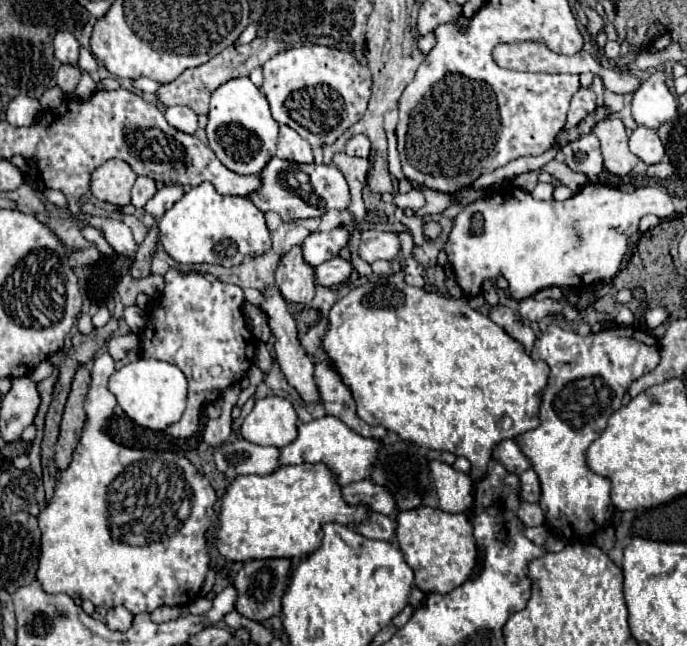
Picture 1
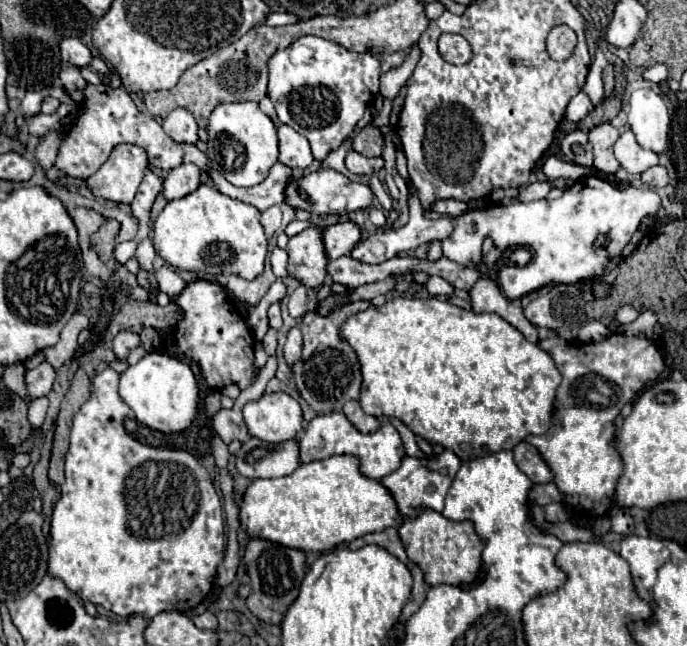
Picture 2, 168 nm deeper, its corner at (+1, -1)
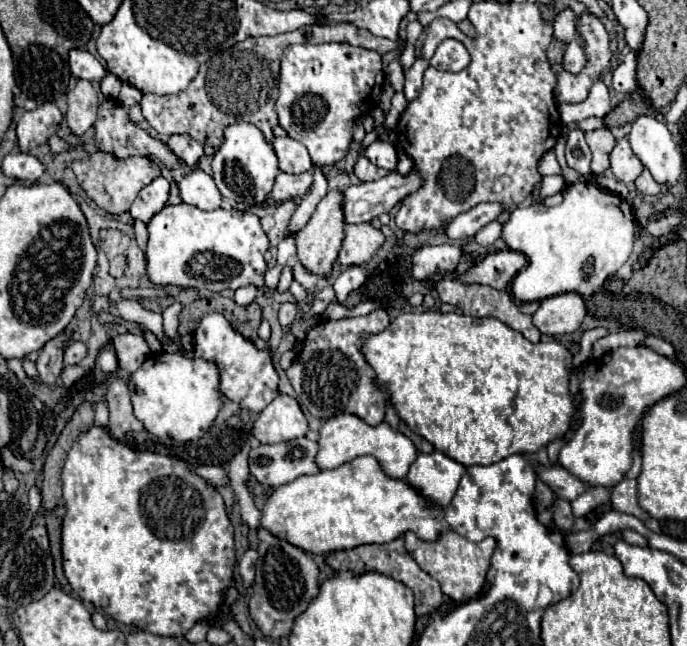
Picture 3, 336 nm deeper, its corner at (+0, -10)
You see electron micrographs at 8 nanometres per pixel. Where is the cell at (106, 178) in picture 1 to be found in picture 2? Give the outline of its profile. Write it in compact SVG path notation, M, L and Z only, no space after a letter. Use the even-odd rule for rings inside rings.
M134 145L114 147L108 161L86 179L96 197L130 205L148 167L146 153Z

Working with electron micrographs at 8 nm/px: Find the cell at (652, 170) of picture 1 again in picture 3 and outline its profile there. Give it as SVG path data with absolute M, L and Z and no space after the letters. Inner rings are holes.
M643 170L641 176L635 180L635 188L637 188L637 192L641 192L645 196L657 196L661 192L661 186L655 184L655 180L651 180L651 174L647 170Z

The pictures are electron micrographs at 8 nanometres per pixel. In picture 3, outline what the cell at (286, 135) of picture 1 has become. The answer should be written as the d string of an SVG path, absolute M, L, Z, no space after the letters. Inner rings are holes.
M285 136L285 138L275 138L273 140L273 150L279 158L279 170L289 172L289 174L301 174L313 170L309 152L303 144L297 140Z

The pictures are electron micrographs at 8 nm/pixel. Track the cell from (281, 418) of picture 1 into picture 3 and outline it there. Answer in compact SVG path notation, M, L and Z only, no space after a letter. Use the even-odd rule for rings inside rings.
M279 394L259 414L253 424L253 436L261 444L277 444L305 436L309 430L307 418L295 398Z

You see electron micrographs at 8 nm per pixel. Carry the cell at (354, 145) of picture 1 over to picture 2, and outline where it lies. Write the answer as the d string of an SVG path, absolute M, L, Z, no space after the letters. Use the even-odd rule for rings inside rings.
M372 125L362 127L352 139L352 149L364 157L380 157L382 145L384 145L382 133L380 133L380 129L376 129Z

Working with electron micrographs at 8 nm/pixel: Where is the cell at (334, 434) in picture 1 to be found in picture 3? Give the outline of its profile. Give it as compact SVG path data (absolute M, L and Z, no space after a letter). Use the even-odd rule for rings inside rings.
M339 414L329 418L323 428L319 430L319 456L317 456L317 464L319 468L339 468L341 464L351 462L357 456L375 456L383 470L391 476L391 478L405 478L409 472L409 466L415 462L417 458L417 448L415 444L401 434L399 430L393 430L387 422L381 422L377 426L369 426L367 422L363 422L359 416L355 414Z

